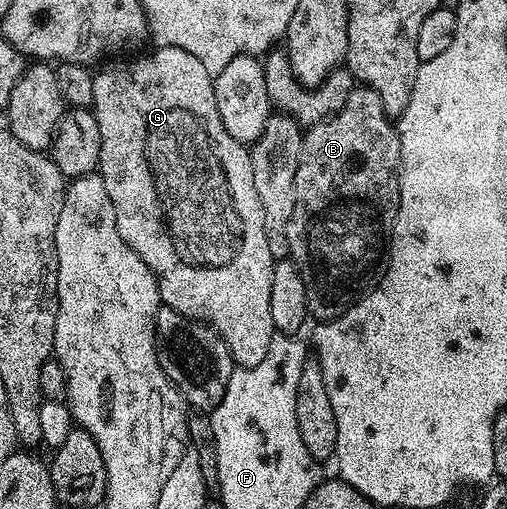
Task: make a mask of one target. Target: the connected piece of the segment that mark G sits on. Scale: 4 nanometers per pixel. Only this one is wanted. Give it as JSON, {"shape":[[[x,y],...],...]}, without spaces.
{"shape":[[[158,46],[151,54],[145,54],[134,56],[131,62],[114,60],[106,64],[111,66],[103,65],[103,70],[94,74],[92,84],[92,109],[96,124],[100,128],[100,160],[97,173],[101,174],[104,180],[104,188],[108,188],[108,196],[112,196],[112,208],[116,208],[116,228],[120,236],[124,236],[124,244],[128,244],[128,248],[132,248],[136,256],[140,256],[140,260],[144,260],[144,264],[148,264],[154,274],[154,279],[158,282],[158,297],[163,307],[205,322],[222,337],[224,344],[228,344],[230,354],[239,367],[255,366],[260,364],[260,360],[264,360],[264,356],[268,356],[268,348],[276,332],[272,324],[271,307],[272,272],[276,259],[268,248],[268,236],[264,232],[264,212],[260,196],[256,196],[256,184],[252,184],[250,151],[243,143],[228,136],[228,128],[224,128],[224,120],[220,120],[220,112],[216,108],[214,78],[208,68],[204,68],[204,64],[200,64],[200,60],[192,56],[192,52],[184,52],[171,46]]]}

